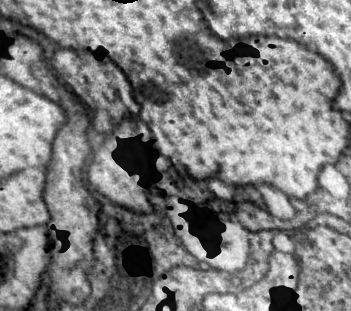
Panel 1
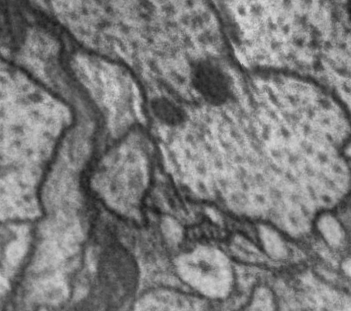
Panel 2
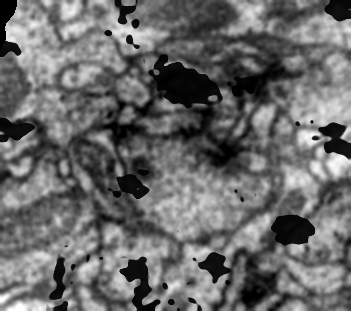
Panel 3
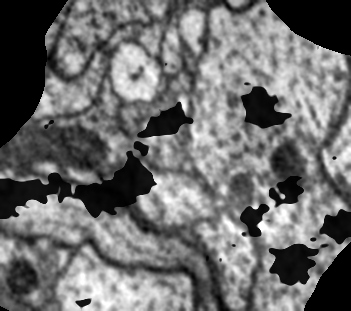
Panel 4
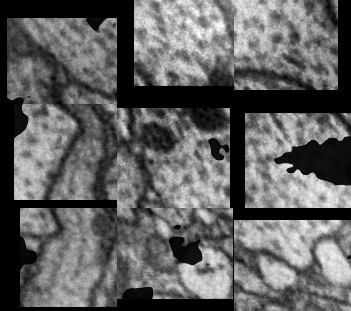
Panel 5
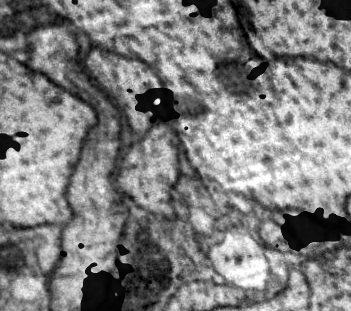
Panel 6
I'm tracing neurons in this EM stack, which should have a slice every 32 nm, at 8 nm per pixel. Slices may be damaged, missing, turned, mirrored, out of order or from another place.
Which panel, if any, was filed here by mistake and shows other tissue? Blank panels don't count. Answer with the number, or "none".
3

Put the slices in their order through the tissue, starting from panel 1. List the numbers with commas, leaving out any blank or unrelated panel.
1, 2, 6, 4, 5

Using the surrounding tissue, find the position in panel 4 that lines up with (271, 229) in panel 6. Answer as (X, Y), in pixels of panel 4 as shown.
(176, 64)

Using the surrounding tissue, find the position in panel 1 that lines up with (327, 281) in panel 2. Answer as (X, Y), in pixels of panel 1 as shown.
(341, 235)

